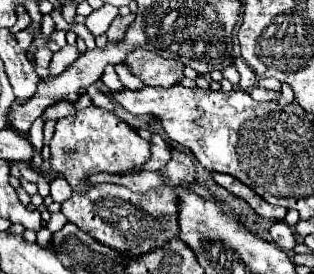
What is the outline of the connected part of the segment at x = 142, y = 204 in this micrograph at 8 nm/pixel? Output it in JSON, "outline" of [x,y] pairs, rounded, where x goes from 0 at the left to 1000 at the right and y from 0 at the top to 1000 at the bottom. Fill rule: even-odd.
{"outline":[[[548,547],[548,584],[522,606],[516,635],[535,650],[535,664],[510,693],[484,693],[471,708],[433,708],[401,679],[350,664],[293,679],[293,693],[274,708],[229,708],[223,730],[197,737],[197,781],[217,796],[217,810],[236,810],[255,839],[280,847],[293,869],[350,905],[414,934],[478,920],[490,898],[516,898],[554,854],[567,854],[561,701],[548,686],[618,657],[618,599],[586,555]]]}

